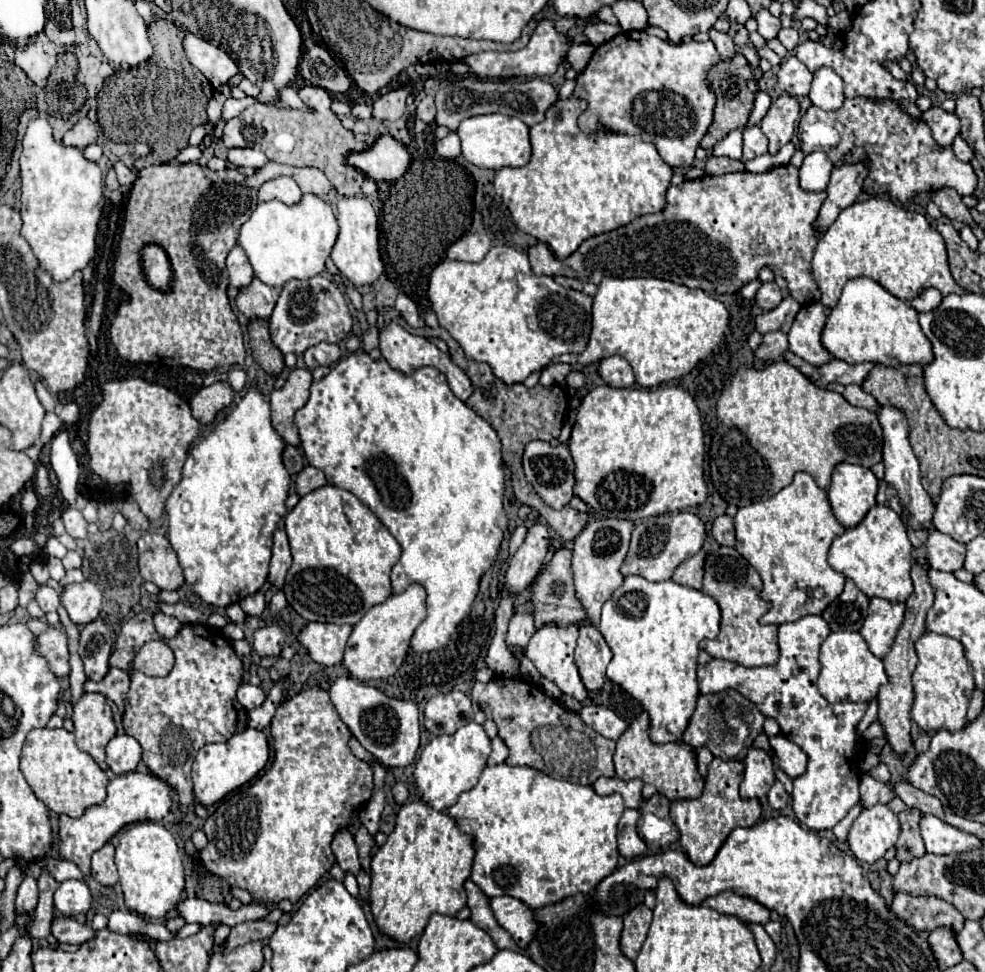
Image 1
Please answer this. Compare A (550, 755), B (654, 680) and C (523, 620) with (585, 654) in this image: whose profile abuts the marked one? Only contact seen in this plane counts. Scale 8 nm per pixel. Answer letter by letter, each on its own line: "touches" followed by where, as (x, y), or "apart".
A: apart
B: touches (609, 649)
C: apart

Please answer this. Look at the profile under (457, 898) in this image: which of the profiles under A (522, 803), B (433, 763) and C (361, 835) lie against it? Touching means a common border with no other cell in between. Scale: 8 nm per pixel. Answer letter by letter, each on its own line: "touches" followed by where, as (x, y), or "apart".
A: touches (464, 833)
B: touches (429, 805)
C: touches (370, 861)

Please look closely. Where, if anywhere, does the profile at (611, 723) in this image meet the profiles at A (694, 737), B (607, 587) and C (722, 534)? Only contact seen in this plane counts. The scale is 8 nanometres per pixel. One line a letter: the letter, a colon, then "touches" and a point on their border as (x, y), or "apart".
A: apart
B: apart
C: apart

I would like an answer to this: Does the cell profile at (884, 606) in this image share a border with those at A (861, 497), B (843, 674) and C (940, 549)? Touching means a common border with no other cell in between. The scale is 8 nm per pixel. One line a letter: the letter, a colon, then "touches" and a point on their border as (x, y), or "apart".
A: apart
B: touches (868, 647)
C: apart

